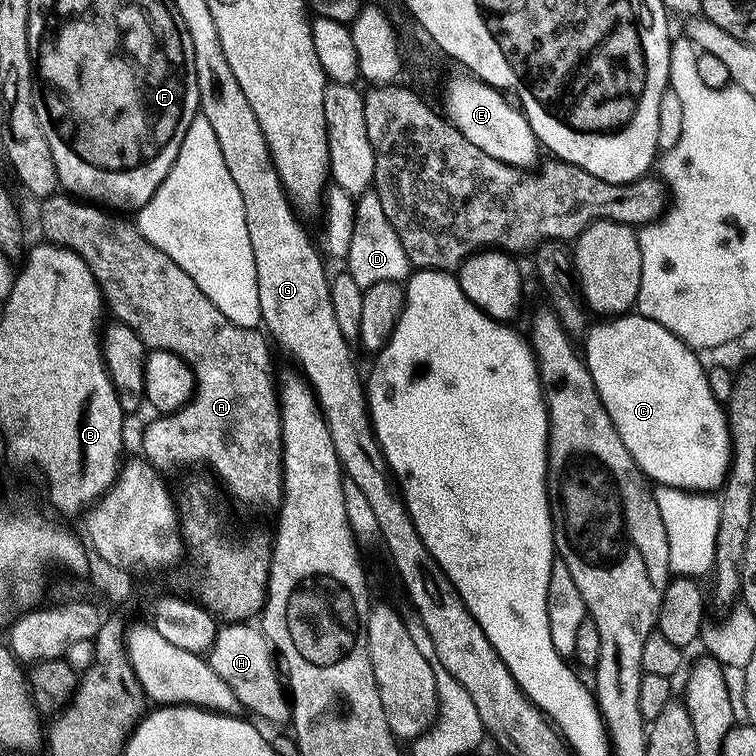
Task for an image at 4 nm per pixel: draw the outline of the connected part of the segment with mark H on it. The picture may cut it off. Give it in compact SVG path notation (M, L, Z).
M232 622L221 627L210 651L210 663L218 678L234 690L241 709L249 708L254 715L272 724L291 725L292 705L278 671L278 657L263 631L252 627L256 626L248 622Z

